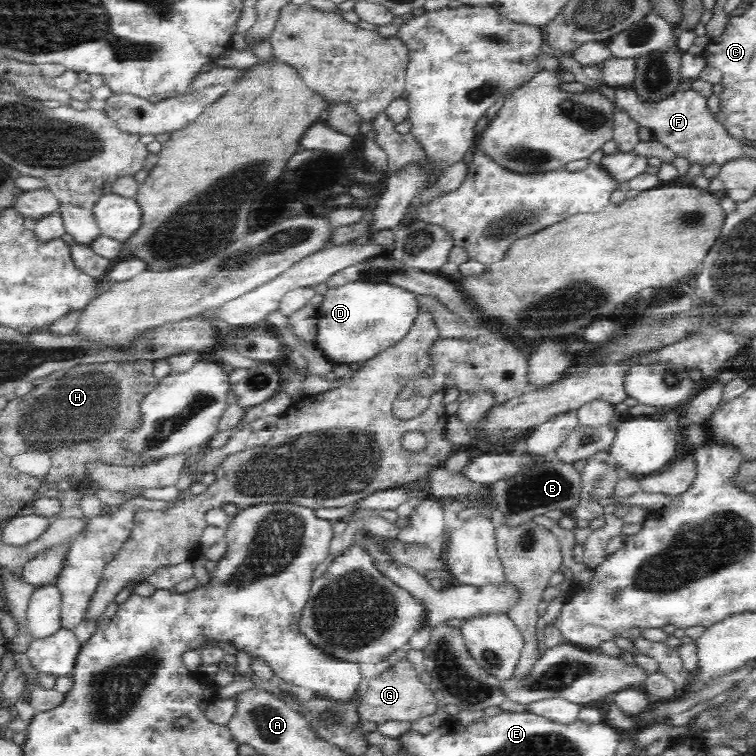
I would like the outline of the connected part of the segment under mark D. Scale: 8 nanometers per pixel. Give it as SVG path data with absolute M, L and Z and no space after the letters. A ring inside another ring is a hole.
M351 282L329 288L316 313L315 344L333 364L366 362L397 345L410 330L419 311L417 295L391 284Z

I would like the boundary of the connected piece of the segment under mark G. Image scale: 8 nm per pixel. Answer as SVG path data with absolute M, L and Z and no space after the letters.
M403 658L371 680L368 690L364 692L358 703L357 711L361 720L375 723L385 720L410 721L412 723L418 718L434 714L441 701L428 685L420 682L419 669Z

